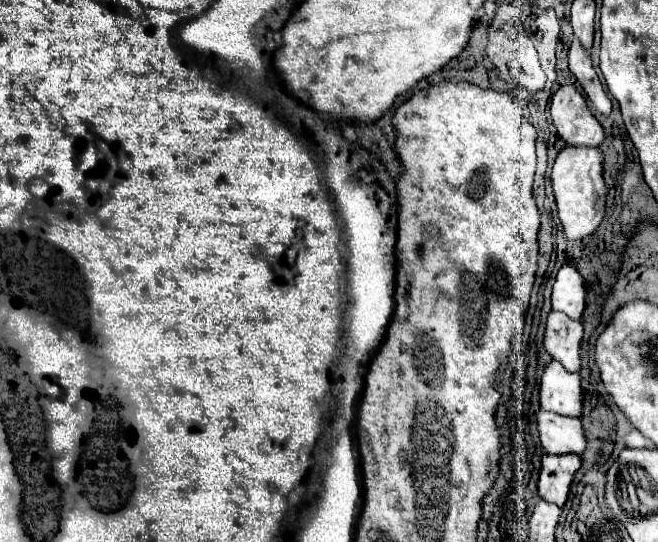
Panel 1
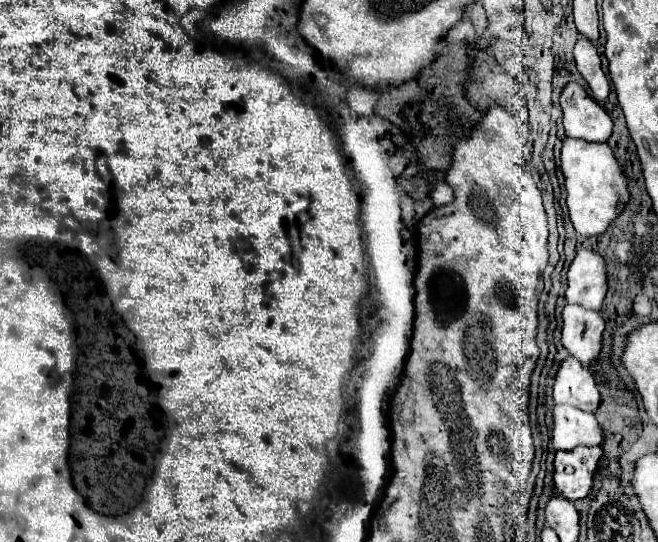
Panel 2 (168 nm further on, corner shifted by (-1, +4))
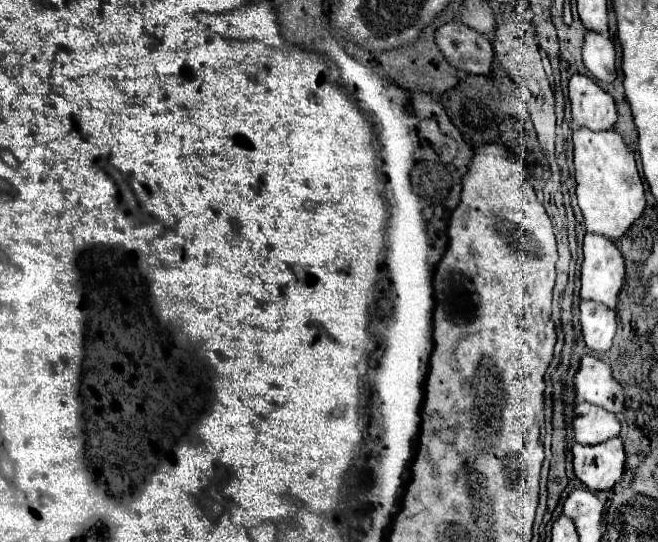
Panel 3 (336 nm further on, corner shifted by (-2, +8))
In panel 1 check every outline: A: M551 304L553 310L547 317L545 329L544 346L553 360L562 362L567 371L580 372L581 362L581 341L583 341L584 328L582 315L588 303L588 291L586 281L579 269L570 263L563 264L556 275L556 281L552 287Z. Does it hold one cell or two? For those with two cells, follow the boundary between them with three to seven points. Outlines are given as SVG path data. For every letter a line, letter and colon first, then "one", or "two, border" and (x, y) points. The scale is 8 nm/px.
A: two, border (552, 310), (562, 311), (569, 317), (579, 320)

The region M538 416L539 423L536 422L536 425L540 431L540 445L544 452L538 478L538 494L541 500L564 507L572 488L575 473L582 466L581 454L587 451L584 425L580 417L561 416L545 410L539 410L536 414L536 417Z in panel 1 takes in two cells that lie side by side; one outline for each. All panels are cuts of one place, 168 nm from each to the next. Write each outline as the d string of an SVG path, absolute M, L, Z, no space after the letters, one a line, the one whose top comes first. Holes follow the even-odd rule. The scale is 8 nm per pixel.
M539 410L540 445L544 454L565 455L583 454L587 451L587 441L582 418L561 416L556 413Z
M543 454L538 478L538 494L541 500L564 507L572 488L575 473L582 466L581 454Z

